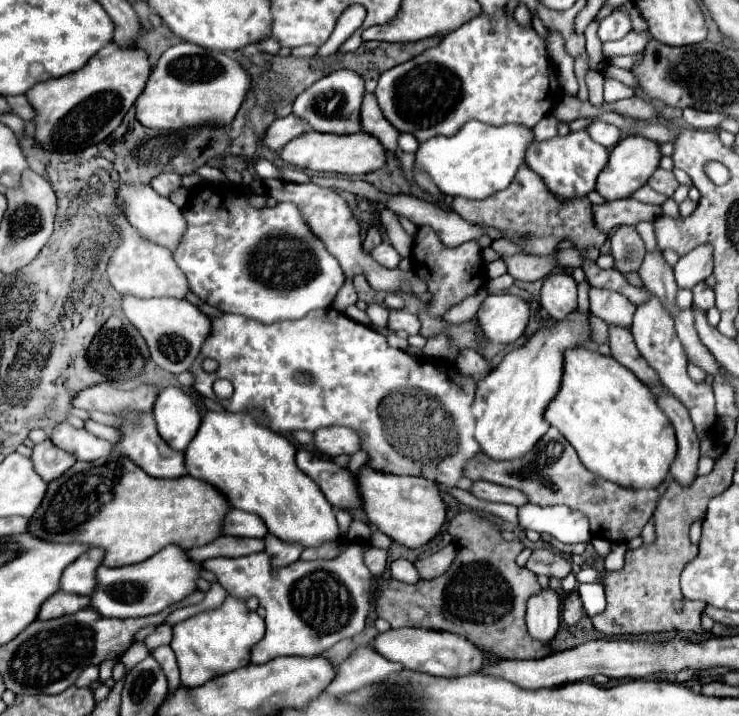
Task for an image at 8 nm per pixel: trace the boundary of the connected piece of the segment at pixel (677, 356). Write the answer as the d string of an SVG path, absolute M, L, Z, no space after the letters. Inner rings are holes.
M653 296L649 304L643 304L641 308L635 310L633 316L633 326L631 332L635 336L635 344L649 362L649 366L657 372L661 384L669 388L669 392L681 400L681 404L687 406L691 420L695 424L697 438L703 440L709 432L715 430L717 426L717 414L715 414L715 398L713 398L713 388L707 382L695 382L687 374L687 354L683 350L681 340L677 338L677 332L673 328L673 318L665 312L665 308L659 304L659 300Z

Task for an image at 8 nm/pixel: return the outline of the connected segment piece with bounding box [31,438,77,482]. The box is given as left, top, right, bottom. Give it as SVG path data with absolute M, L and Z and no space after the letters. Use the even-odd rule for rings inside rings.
M49 438L41 444L33 446L33 466L37 468L37 474L43 476L43 480L53 482L55 478L59 478L63 472L67 472L77 458L61 448L57 448Z

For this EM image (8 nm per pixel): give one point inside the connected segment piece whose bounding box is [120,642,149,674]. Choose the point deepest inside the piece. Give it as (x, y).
(138, 651)

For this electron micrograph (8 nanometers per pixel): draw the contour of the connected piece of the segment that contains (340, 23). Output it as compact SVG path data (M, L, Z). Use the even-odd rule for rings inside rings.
M349 6L337 20L337 26L329 40L319 48L317 56L329 56L339 50L339 46L363 24L365 20L365 8L363 6Z

